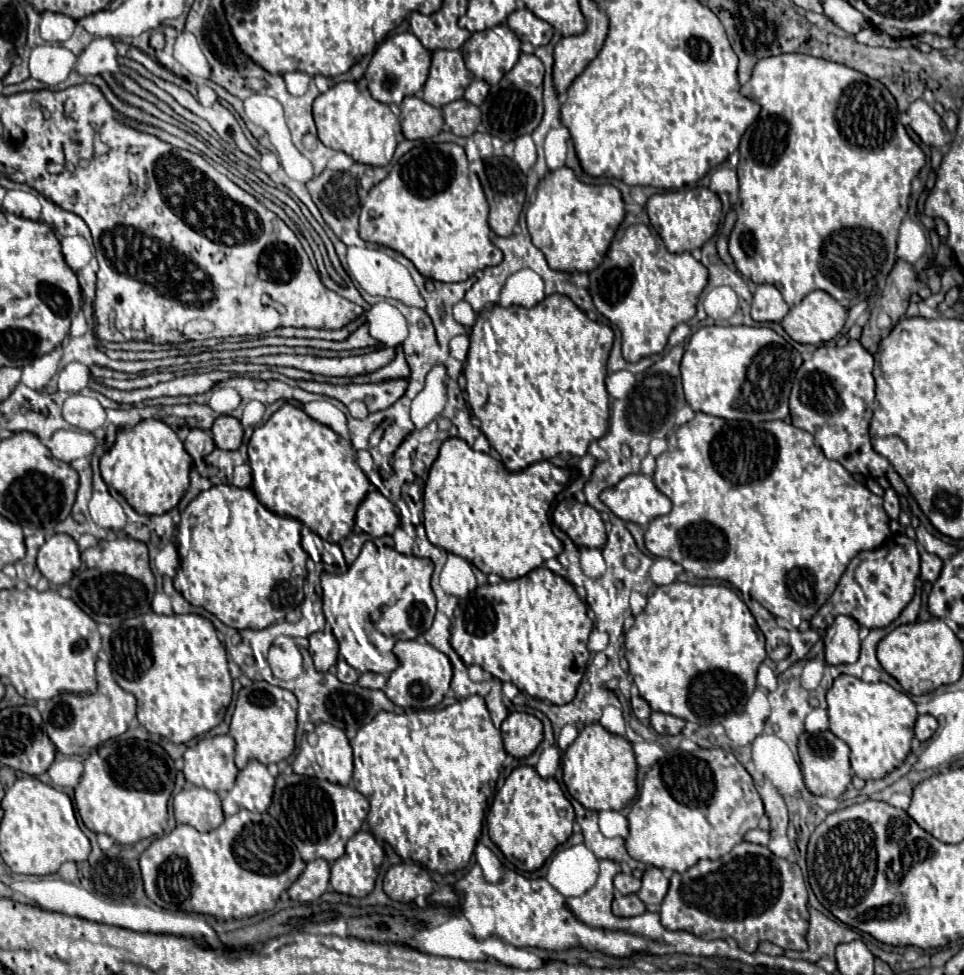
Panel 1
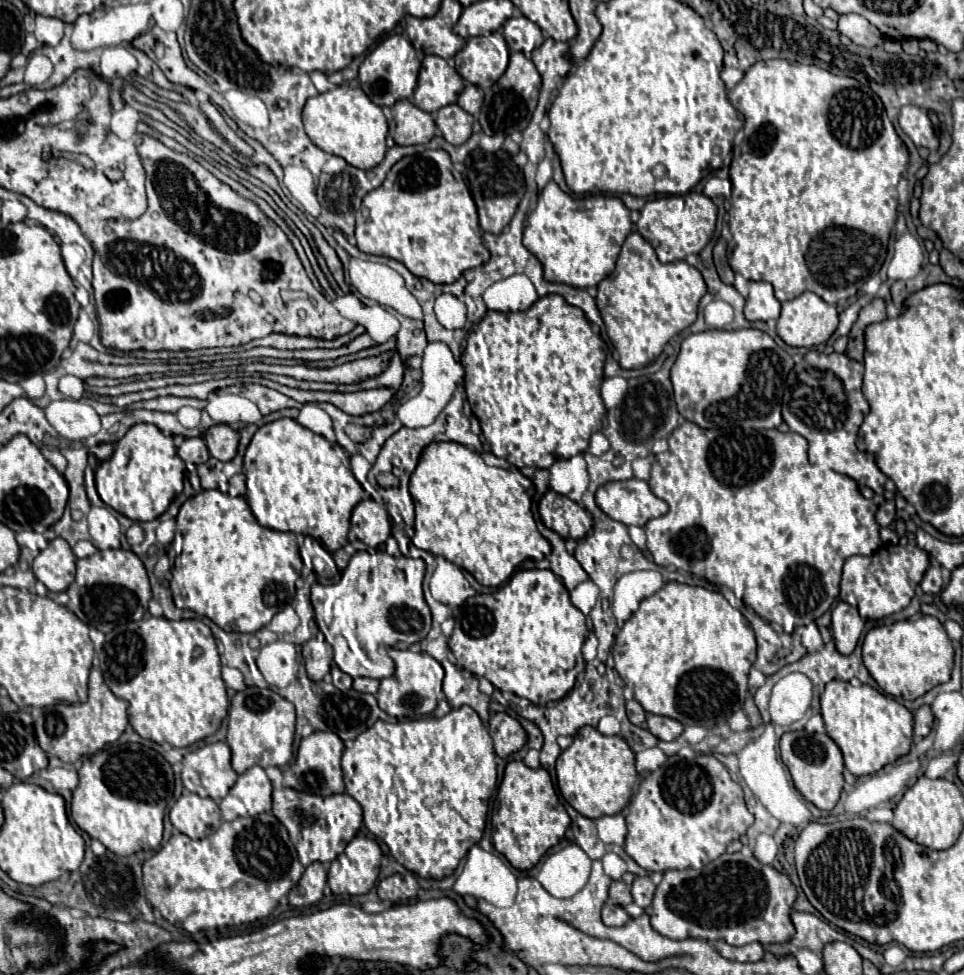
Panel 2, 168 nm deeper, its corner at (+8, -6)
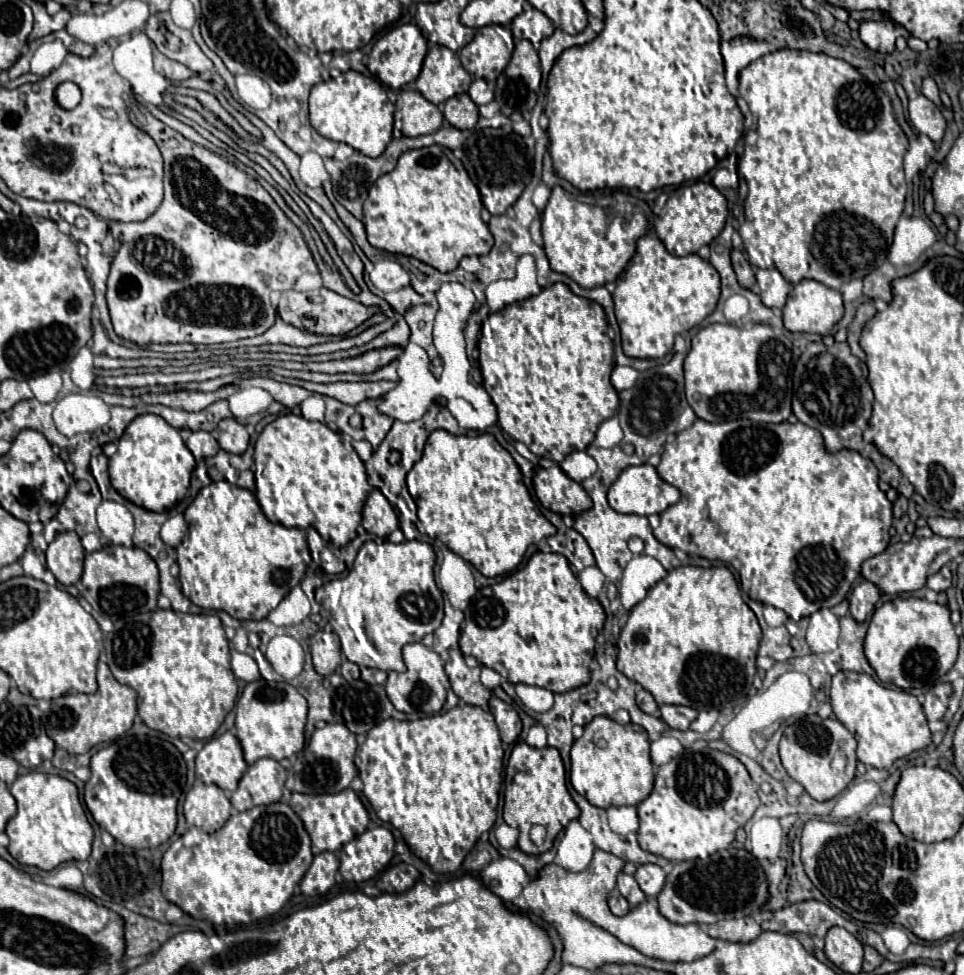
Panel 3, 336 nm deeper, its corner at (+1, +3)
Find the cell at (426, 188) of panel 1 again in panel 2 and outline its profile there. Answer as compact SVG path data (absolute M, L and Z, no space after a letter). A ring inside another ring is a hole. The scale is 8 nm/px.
M444 149L400 159L388 171L384 183L366 193L356 213L360 251L392 257L404 263L416 277L432 283L454 283L464 271L490 259L480 233L476 203L468 187L454 179L452 161Z

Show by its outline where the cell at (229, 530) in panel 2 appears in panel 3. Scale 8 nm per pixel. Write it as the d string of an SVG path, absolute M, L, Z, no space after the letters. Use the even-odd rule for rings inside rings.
M225 480L211 482L201 488L191 506L185 510L185 520L189 524L189 538L187 546L179 548L177 556L177 564L181 568L179 582L183 594L201 608L225 610L237 620L263 620L273 608L277 608L289 590L301 582L311 564L305 532L301 528L287 528L269 522L251 490L233 486Z

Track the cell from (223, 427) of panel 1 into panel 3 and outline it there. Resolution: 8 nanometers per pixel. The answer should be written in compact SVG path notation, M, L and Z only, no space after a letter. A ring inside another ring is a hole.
M235 418L221 420L217 430L213 432L213 436L217 438L219 446L231 454L243 454L249 446L249 434L247 434L245 426L239 424Z

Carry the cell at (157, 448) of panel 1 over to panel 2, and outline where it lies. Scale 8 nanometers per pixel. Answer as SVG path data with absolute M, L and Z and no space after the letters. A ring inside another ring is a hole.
M138 423L120 441L116 441L112 457L96 469L96 489L98 489L100 499L106 505L110 505L114 511L126 515L132 521L152 521L160 517L168 509L170 501L182 491L184 469L186 469L184 461L176 455L172 437L166 437L160 429L156 429L156 425Z

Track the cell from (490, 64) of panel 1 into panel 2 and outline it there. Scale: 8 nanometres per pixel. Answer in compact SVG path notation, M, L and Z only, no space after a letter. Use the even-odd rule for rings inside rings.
M500 30L492 32L488 36L470 37L466 41L466 47L456 53L456 71L472 85L480 89L490 89L500 75L506 71L509 63L510 52L508 45Z

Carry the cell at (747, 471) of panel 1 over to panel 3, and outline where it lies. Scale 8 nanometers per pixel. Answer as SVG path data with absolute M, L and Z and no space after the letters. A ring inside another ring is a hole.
M695 420L695 424L691 428L679 432L673 442L665 444L665 452L661 456L661 464L657 466L657 474L665 482L679 488L681 500L677 504L669 506L665 512L661 512L661 524L657 530L653 530L655 538L661 544L665 544L669 548L679 548L687 554L697 554L697 556L703 556L709 560L731 562L733 568L741 576L743 592L747 592L746 594L751 600L771 604L779 610L783 610L793 622L799 622L801 618L807 618L821 608L837 606L849 594L851 586L859 578L863 560L877 556L889 544L889 528L891 528L893 514L891 514L891 502L885 496L885 492L881 492L877 486L877 482L879 482L877 466L869 458L863 458L855 450L829 452L825 448L821 432L815 428L809 428L801 422L795 422L795 424L789 424L789 422L761 424L761 422L753 422L753 420L731 420L731 422L711 424L705 420Z

